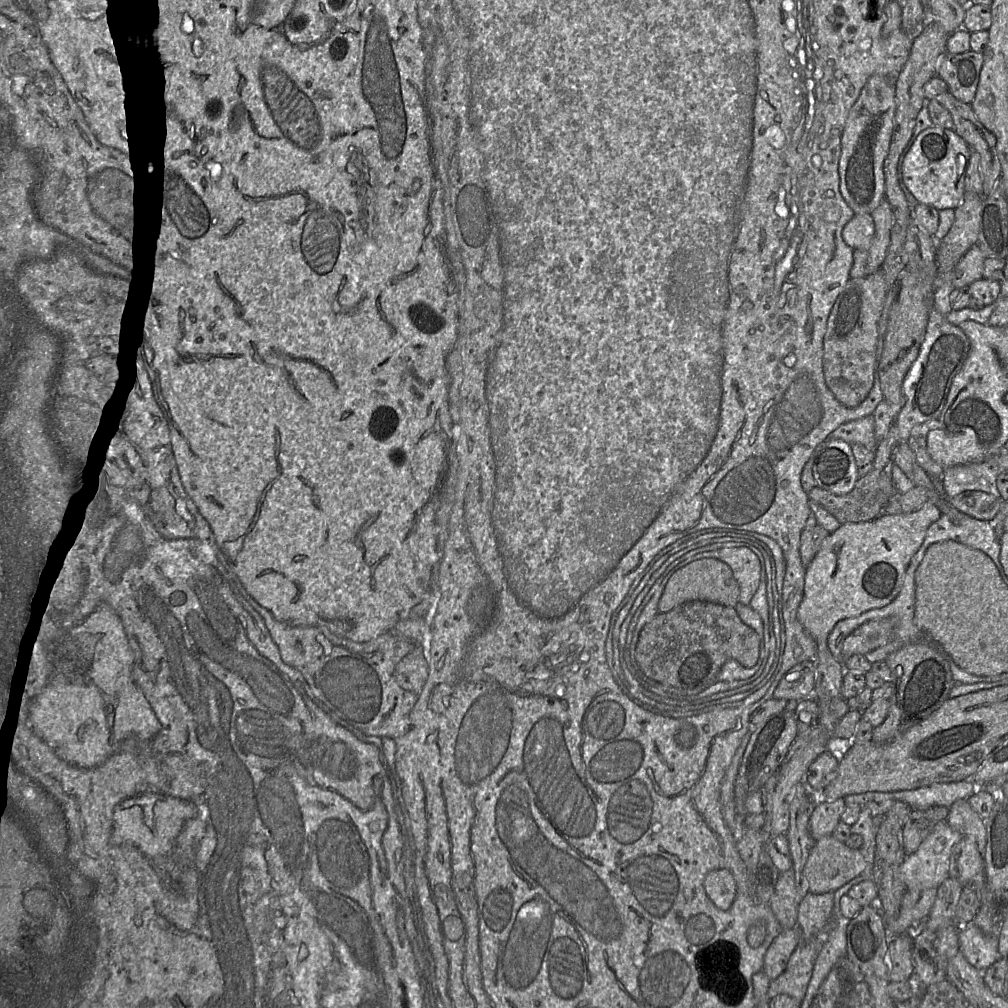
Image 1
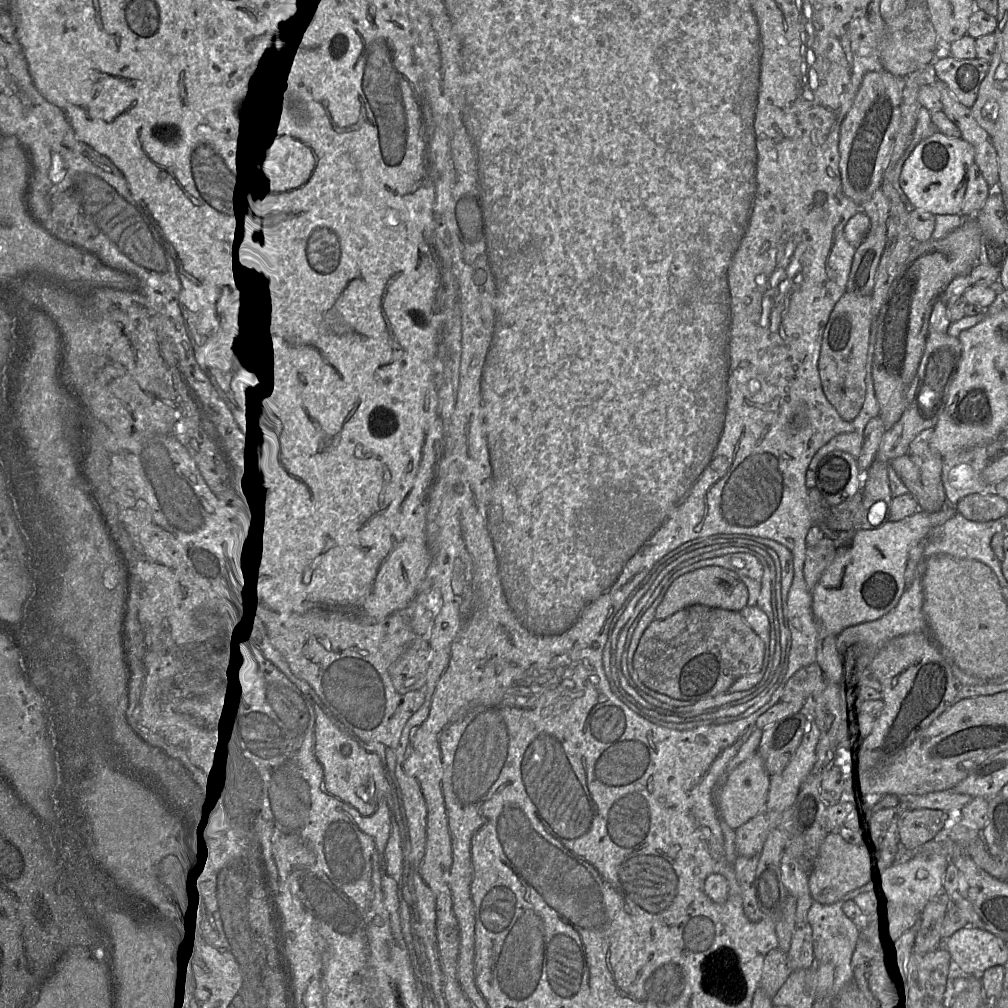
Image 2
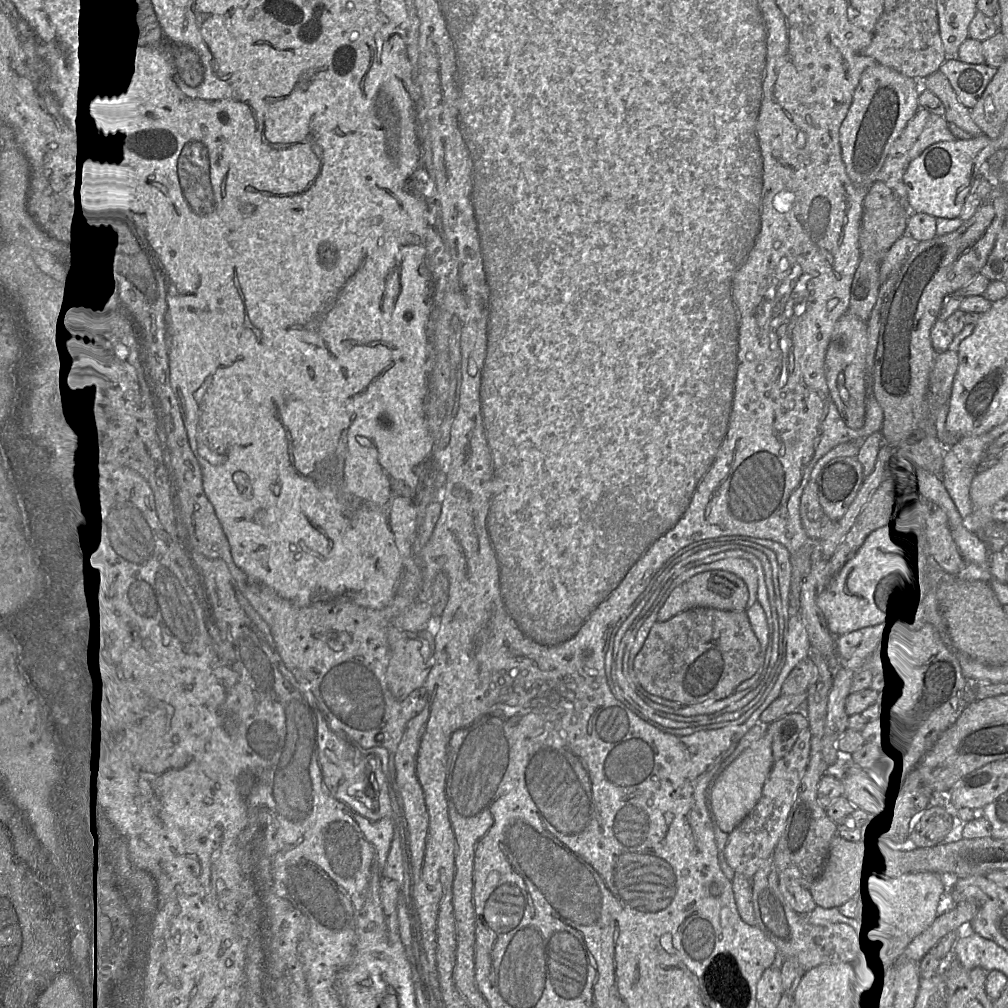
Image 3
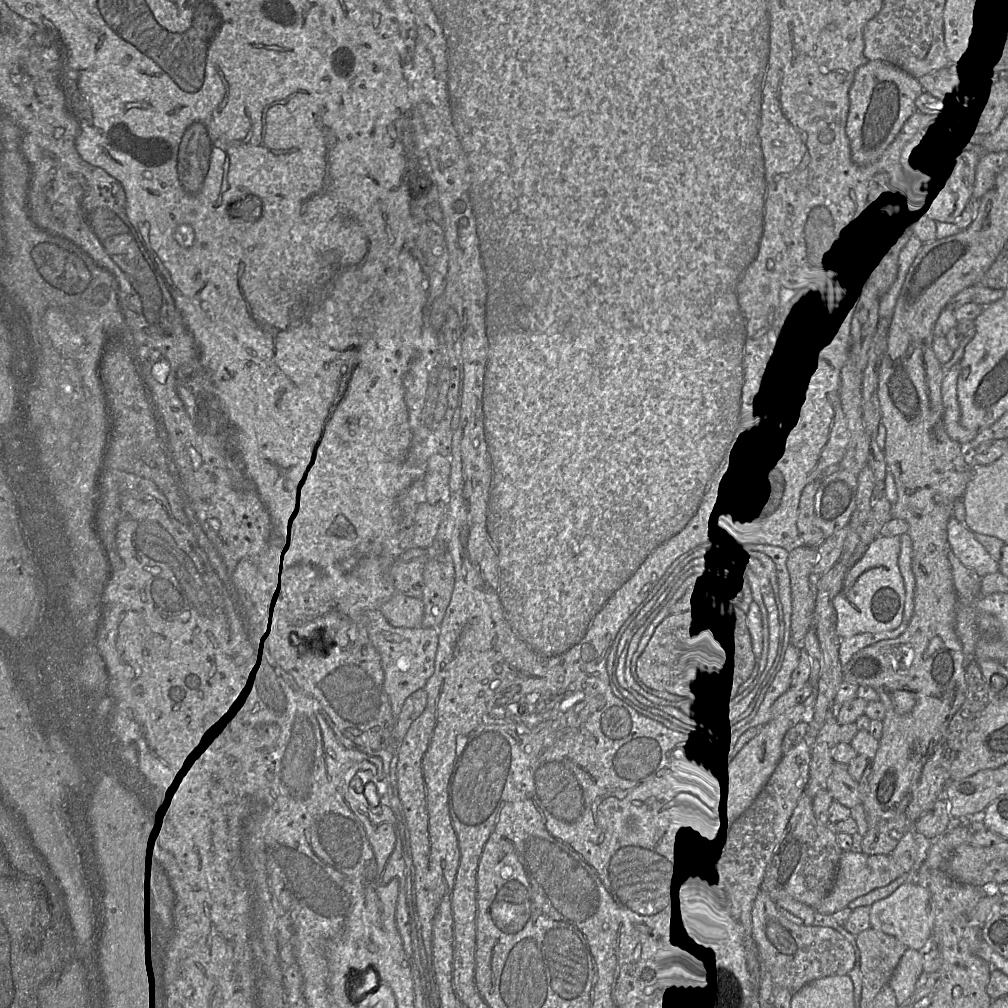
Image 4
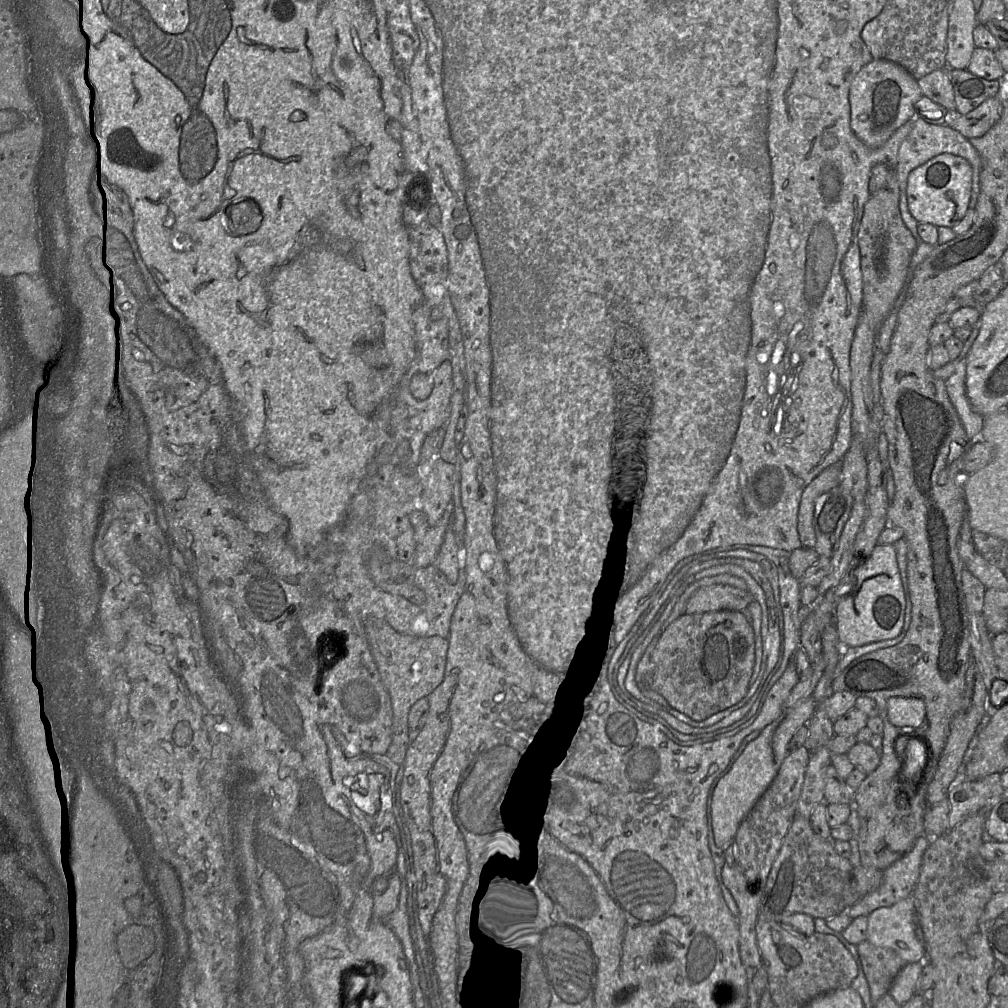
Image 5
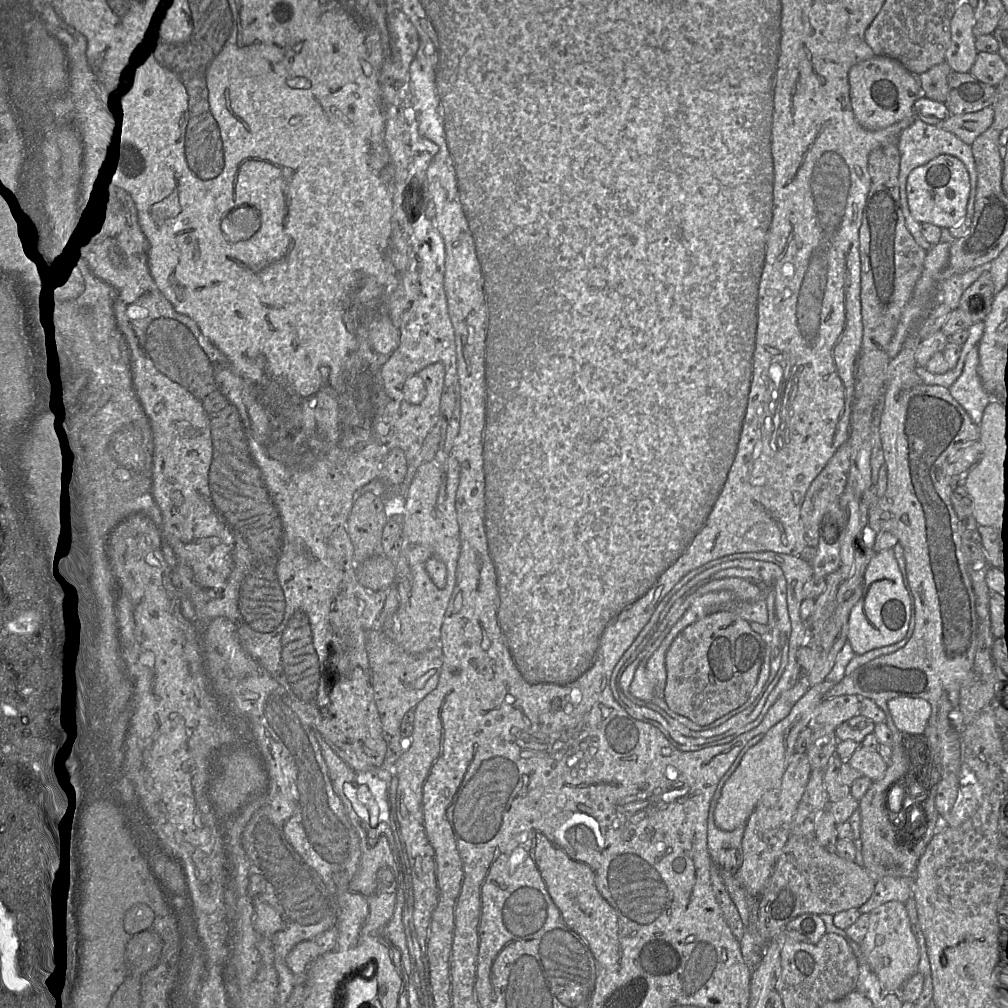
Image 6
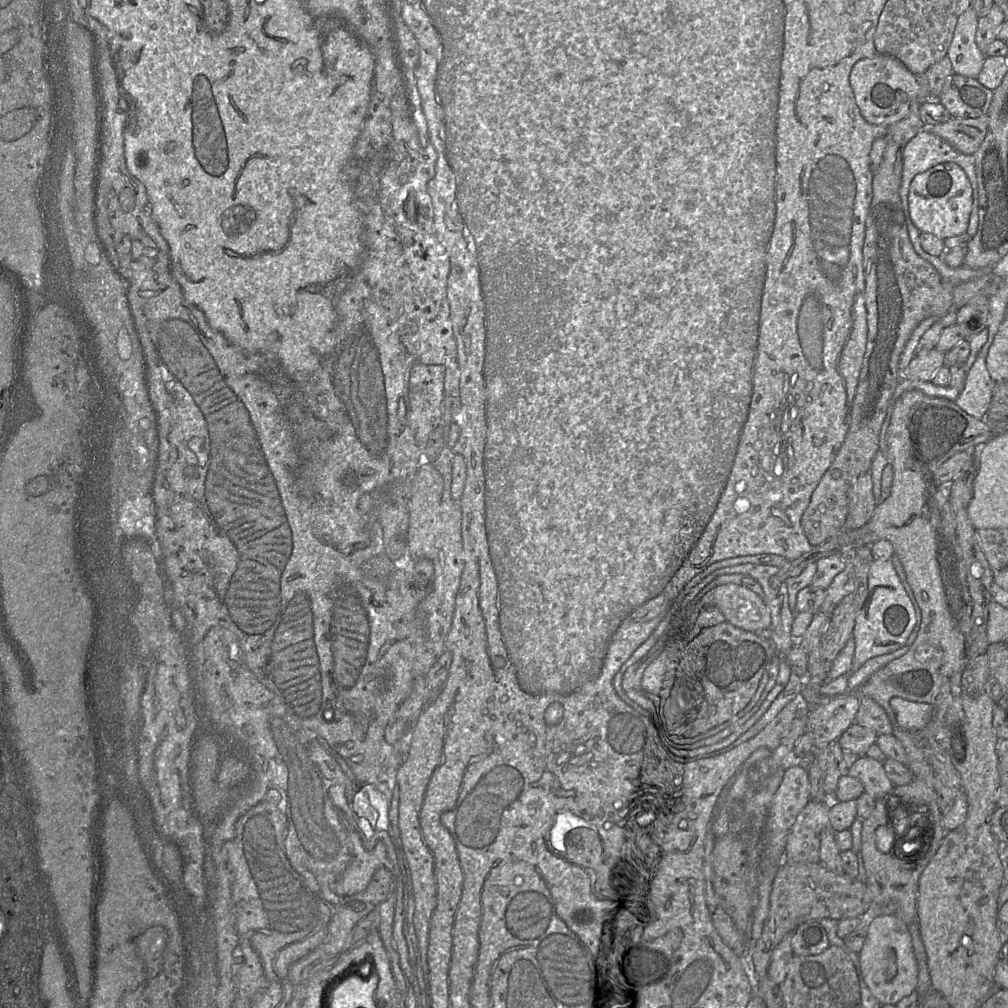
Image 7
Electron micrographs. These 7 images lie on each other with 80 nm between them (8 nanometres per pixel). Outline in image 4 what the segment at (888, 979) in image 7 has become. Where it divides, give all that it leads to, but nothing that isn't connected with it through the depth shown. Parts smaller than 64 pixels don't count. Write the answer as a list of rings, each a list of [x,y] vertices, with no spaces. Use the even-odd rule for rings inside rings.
[[[915,881],[902,884],[891,895],[870,906],[870,927],[894,936],[908,949],[925,952],[933,927],[928,890]]]

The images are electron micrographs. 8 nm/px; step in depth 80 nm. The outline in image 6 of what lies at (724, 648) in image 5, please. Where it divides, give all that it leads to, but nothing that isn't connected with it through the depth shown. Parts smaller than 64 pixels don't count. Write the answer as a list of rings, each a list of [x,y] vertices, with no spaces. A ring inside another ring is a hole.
[[[721,611],[705,616],[704,618],[690,624],[685,629],[683,629],[674,638],[666,652],[666,686],[664,689],[664,700],[667,702],[669,708],[673,712],[690,719],[700,726],[707,726],[715,722],[716,720],[720,719],[721,717],[747,702],[753,690],[755,689],[755,683],[758,681],[761,667],[765,658],[766,646],[767,644],[764,637],[752,629],[750,622],[744,620],[734,613]]]

